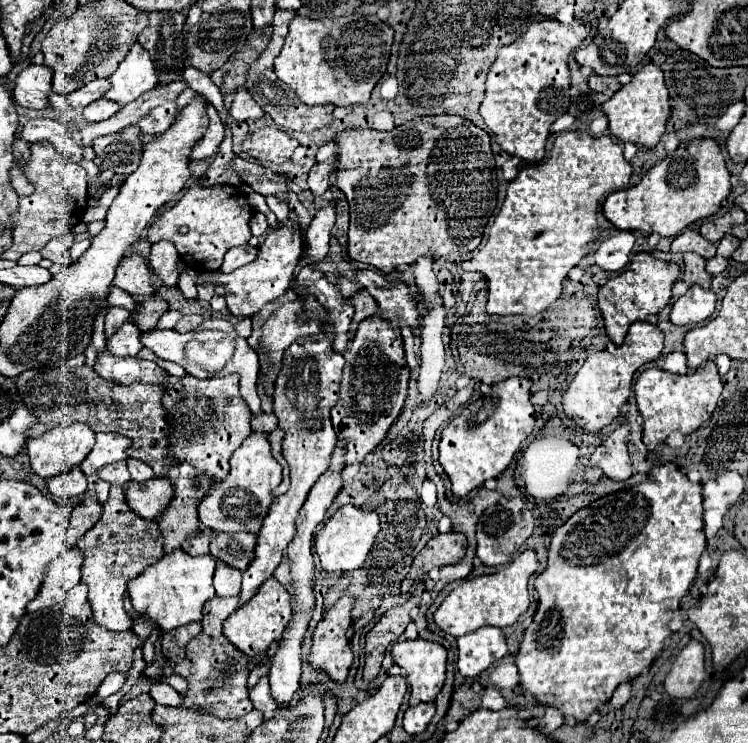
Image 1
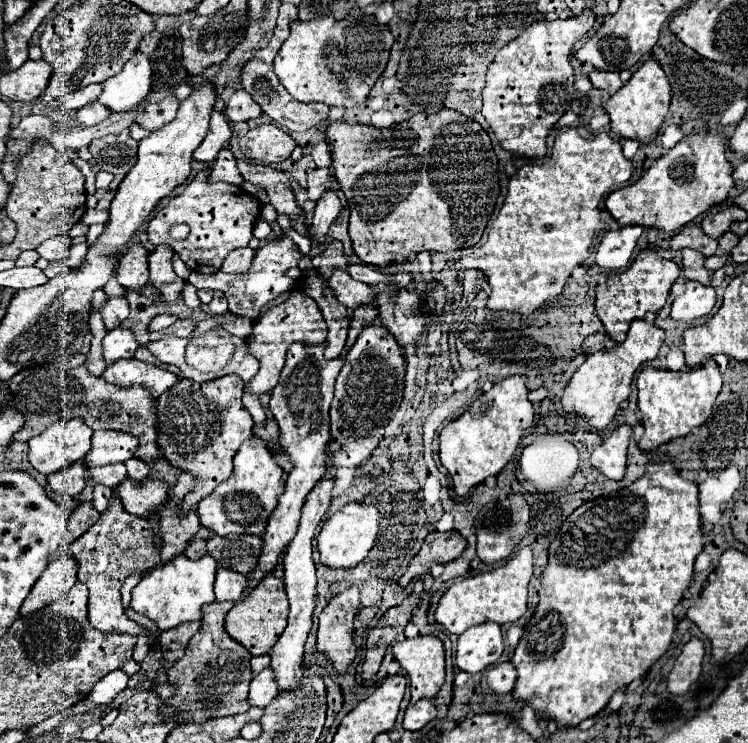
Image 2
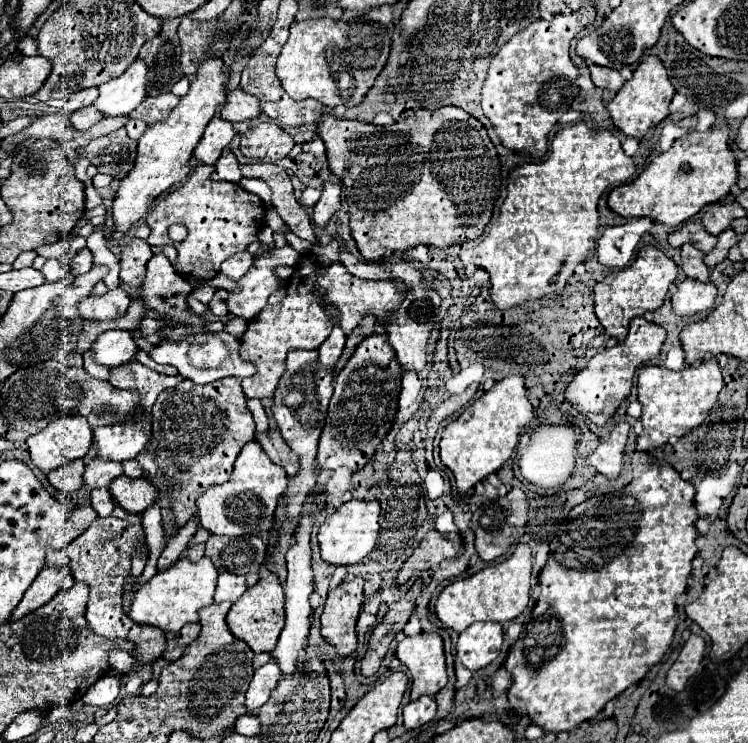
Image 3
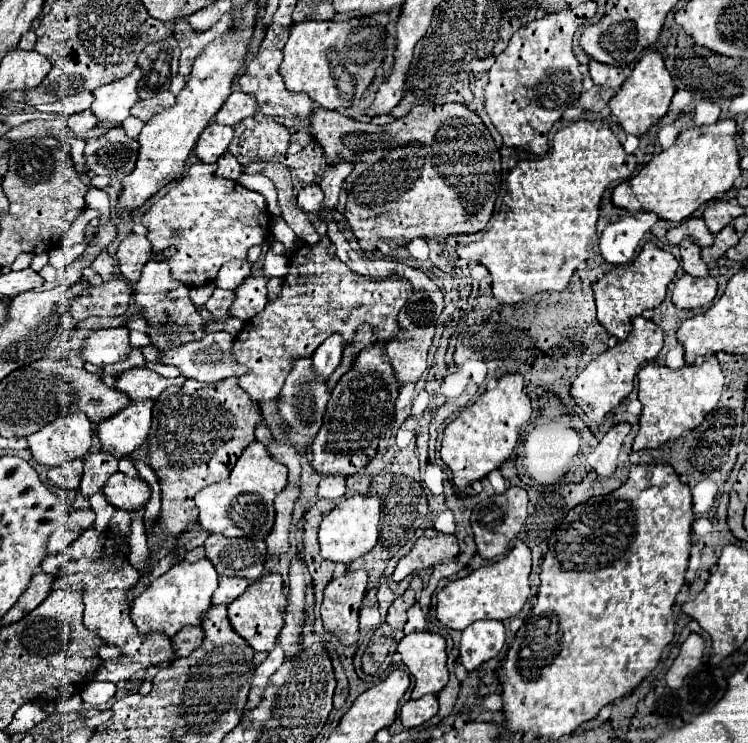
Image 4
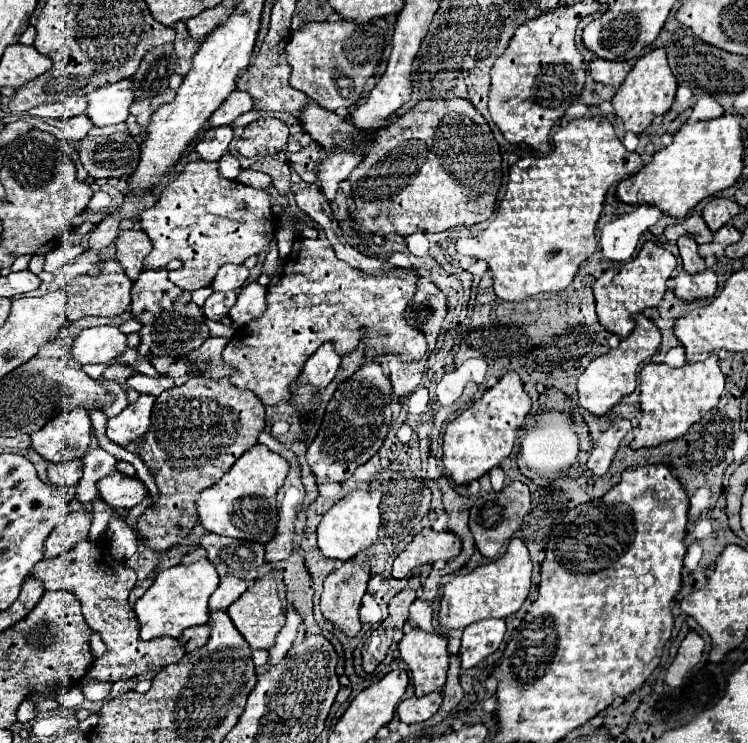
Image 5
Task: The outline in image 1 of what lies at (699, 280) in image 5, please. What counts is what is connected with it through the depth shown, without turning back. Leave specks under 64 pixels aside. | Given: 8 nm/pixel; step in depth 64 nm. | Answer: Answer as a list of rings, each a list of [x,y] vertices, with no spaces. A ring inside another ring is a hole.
[[[690,286],[684,296],[680,296],[672,304],[670,322],[678,326],[698,324],[714,314],[716,294],[712,290],[704,290],[702,286]]]

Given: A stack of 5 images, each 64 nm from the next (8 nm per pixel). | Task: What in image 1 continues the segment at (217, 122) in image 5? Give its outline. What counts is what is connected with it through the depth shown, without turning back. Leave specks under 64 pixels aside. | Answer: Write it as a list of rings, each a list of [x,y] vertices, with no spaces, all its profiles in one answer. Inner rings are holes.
[[[240,88],[234,94],[234,100],[232,100],[232,106],[230,106],[228,114],[234,120],[256,120],[256,118],[262,118],[264,116],[262,108],[254,102],[254,98],[244,88]]]

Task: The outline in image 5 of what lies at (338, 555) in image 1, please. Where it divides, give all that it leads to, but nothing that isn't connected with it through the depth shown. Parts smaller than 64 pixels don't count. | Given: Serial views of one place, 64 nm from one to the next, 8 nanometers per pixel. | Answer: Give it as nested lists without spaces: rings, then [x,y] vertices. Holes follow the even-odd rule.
[[[354,490],[352,494],[338,500],[318,524],[318,548],[326,558],[338,558],[338,560],[350,560],[354,558],[362,548],[370,546],[378,536],[380,526],[380,500],[382,492],[372,490]]]

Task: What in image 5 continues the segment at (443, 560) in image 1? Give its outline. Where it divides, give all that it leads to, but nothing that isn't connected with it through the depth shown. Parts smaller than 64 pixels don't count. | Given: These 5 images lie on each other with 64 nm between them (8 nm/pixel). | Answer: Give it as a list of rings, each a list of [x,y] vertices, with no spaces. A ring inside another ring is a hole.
[[[424,528],[414,540],[398,554],[392,566],[394,578],[406,578],[414,568],[434,564],[436,560],[452,560],[462,552],[462,540],[452,532],[434,532]]]

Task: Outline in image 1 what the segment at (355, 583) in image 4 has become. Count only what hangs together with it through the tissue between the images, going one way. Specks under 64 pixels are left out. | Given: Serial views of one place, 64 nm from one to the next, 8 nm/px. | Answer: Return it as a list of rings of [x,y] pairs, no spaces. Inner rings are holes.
[[[342,596],[330,610],[324,612],[324,618],[318,622],[312,636],[310,664],[328,672],[336,682],[346,680],[354,660],[348,640],[348,630],[352,626],[352,608],[354,598]]]

